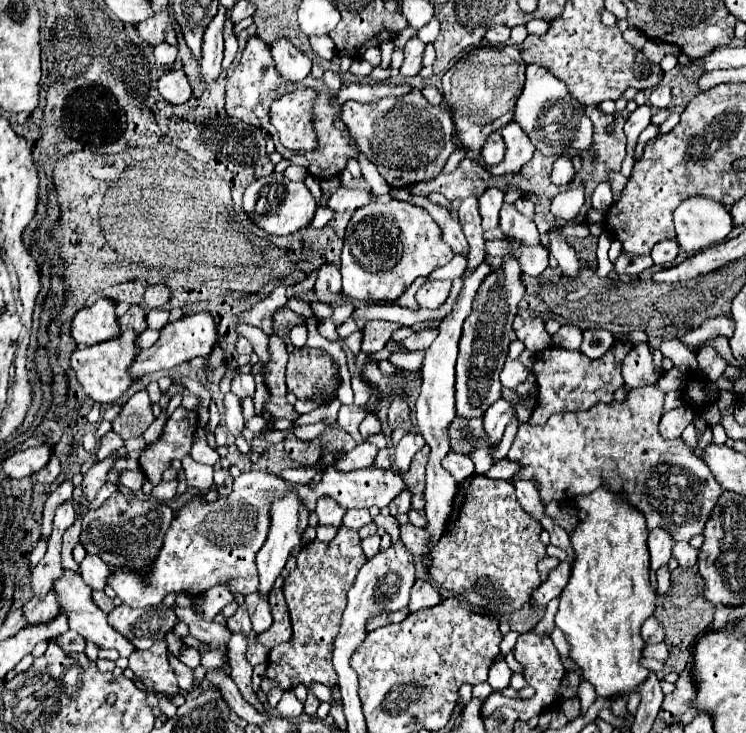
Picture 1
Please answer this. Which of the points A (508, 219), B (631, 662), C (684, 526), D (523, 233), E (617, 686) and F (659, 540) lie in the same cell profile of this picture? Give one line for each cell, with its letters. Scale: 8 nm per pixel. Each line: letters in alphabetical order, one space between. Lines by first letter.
A D
B E
C
F

